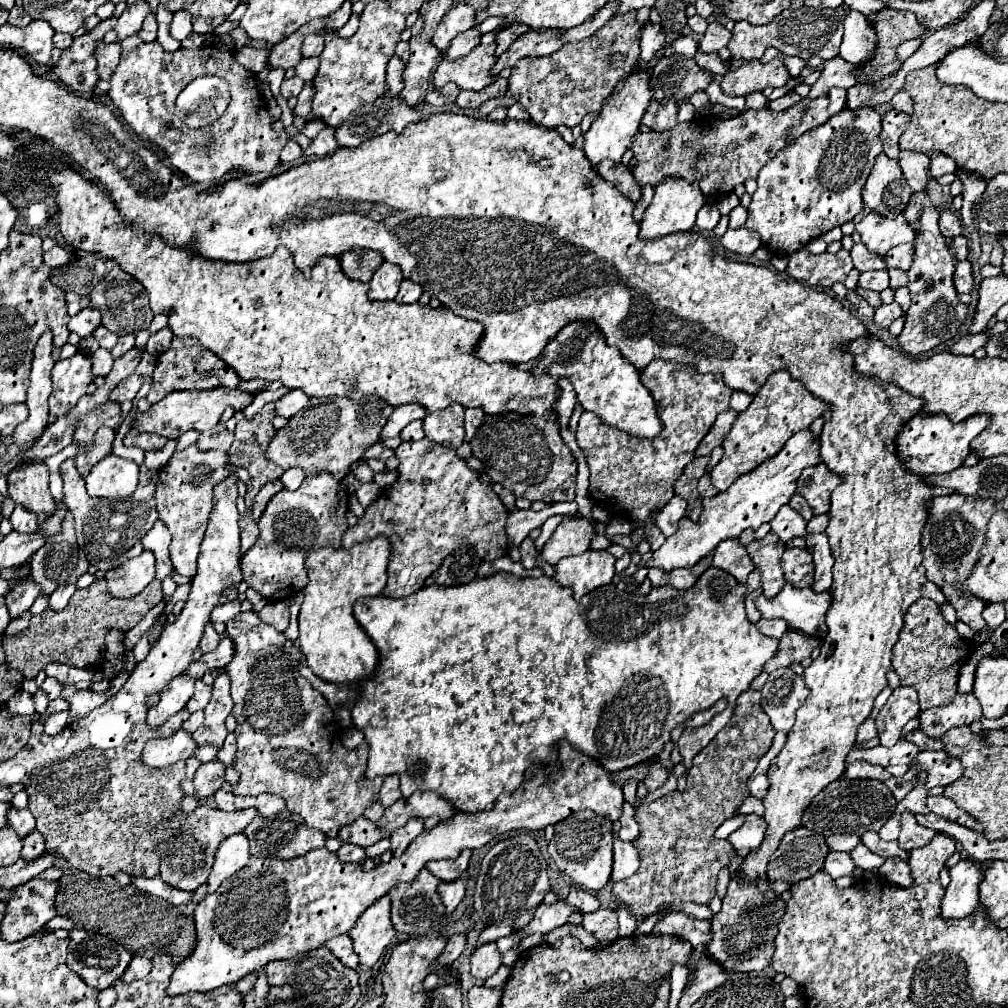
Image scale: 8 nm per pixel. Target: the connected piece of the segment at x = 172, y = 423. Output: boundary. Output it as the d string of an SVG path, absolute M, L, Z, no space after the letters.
M224 387L206 389L206 391L196 391L196 389L192 389L192 391L172 391L160 403L152 405L146 413L136 413L134 427L138 427L140 431L164 435L168 439L172 439L178 433L184 433L188 429L208 431L218 423L224 409L232 407L234 411L242 411L244 407L248 407L252 403L252 399L254 399L252 393L246 393L246 391L240 391L240 389L224 389Z

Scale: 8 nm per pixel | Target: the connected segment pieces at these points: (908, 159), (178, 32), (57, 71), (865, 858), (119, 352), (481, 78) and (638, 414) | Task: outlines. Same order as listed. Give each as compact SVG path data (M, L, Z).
M900 151L898 163L912 191L914 193L926 191L928 173L930 173L930 157L924 153L916 153L916 151Z
M176 11L172 25L170 25L170 35L178 41L186 39L192 33L192 23L190 23L190 13L188 11Z
M110 17L100 21L92 31L84 33L82 37L76 37L72 45L62 51L58 63L50 67L56 79L64 81L66 87L70 87L72 91L80 91L80 93L92 91L98 81L94 49L102 41L106 31L114 29L114 25L116 25L116 17Z
M858 845L854 851L852 851L852 859L854 859L854 863L856 863L856 867L860 867L860 869L864 869L864 871L878 871L882 865L884 865L884 857L880 857L880 855L876 855L876 853L872 853L866 845Z
M122 335L110 353L112 353L114 359L118 359L118 357L122 357L132 345L134 345L134 335Z
M494 43L478 45L468 55L464 55L464 59L440 61L432 75L432 83L436 89L440 89L448 81L454 81L460 89L482 91L496 81L496 75L492 75L494 63L496 63Z
M572 321L552 337L542 353L536 359L538 363L530 369L530 373L548 373L572 379L574 391L578 395L580 405L586 411L598 415L604 425L616 427L624 433L632 433L638 439L654 437L660 433L660 419L656 415L656 405L650 391L640 383L638 369L624 361L616 347L610 347L598 329L596 323L590 321Z

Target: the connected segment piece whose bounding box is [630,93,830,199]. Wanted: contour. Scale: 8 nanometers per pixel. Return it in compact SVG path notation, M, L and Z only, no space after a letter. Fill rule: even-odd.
M824 93L818 99L800 99L782 113L764 109L746 111L732 119L696 117L688 123L678 123L668 131L638 133L630 147L636 157L632 175L640 187L656 187L668 177L678 177L690 183L698 181L700 191L708 199L728 195L748 177L756 177L772 157L776 157L784 147L792 145L802 133L822 125L830 117L826 107L828 99Z

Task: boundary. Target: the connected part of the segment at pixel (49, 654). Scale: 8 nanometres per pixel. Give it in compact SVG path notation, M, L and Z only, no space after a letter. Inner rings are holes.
M96 579L90 587L78 589L68 605L62 611L46 609L40 615L32 615L28 629L18 635L4 637L6 663L12 669L18 669L26 679L34 679L48 663L64 663L72 667L90 667L102 669L104 663L104 635L110 629L128 631L132 629L154 605L162 601L160 581L152 581L140 595L134 599L114 599L104 589L104 579Z

